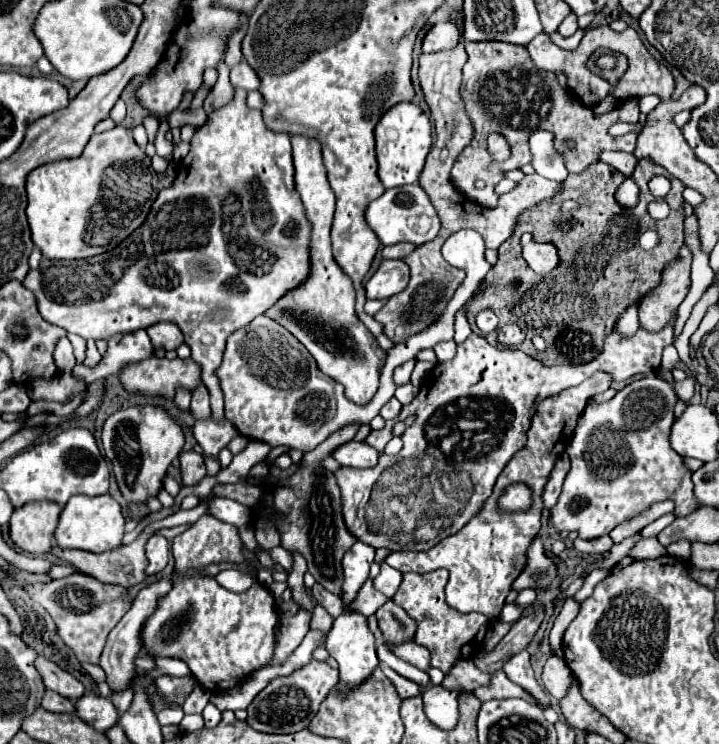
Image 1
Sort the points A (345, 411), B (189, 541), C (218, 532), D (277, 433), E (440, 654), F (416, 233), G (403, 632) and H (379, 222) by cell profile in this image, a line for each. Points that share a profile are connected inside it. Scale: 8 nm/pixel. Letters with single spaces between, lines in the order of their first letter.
A D
B C
E
F H
G

